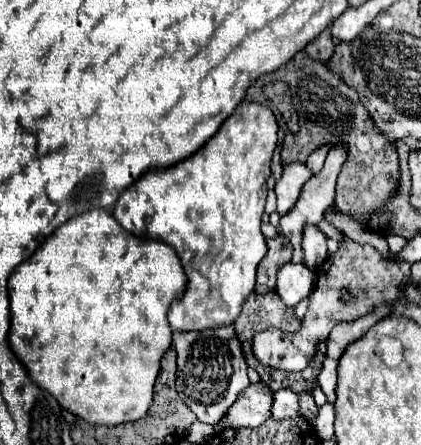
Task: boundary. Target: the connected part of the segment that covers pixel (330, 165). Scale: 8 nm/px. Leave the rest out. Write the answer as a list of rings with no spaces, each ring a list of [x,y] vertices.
[[[342,145],[332,147],[330,153],[328,153],[328,157],[326,157],[326,163],[324,163],[322,171],[320,171],[318,175],[314,175],[314,177],[304,185],[302,195],[300,195],[300,199],[296,201],[294,209],[292,209],[288,215],[284,215],[284,217],[280,219],[280,233],[282,233],[284,237],[288,237],[290,243],[294,245],[294,255],[292,255],[292,261],[294,261],[294,263],[304,263],[304,253],[302,253],[302,247],[300,247],[302,229],[304,229],[306,225],[310,225],[310,223],[320,223],[324,211],[334,205],[336,177],[338,177],[338,173],[340,173],[340,167],[344,165],[344,161],[346,161],[346,149],[342,149]]]

